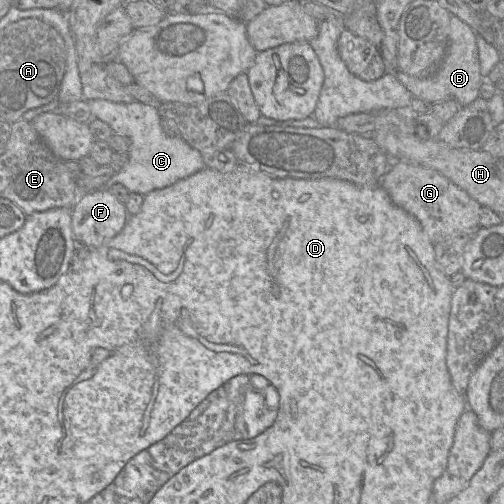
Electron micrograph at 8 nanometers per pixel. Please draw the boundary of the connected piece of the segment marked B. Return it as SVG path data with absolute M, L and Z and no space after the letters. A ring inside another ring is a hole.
M451 15L447 51L438 70L425 78L411 76L402 71L397 71L396 77L414 97L429 101L432 104L454 100L461 107L471 105L474 100L480 97L480 87L484 80L480 74L475 36L476 32L468 24L457 16Z

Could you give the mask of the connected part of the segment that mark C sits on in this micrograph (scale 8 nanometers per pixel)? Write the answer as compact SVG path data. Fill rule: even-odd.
M88 100L92 117L107 123L115 134L131 139L128 152L129 162L105 184L110 188L114 184L124 185L129 193L147 193L173 185L179 180L195 174L205 167L202 153L191 147L182 137L170 137L161 126L162 118L155 106L139 101L116 103L108 100Z

